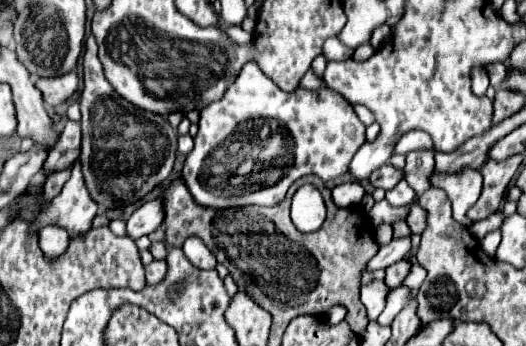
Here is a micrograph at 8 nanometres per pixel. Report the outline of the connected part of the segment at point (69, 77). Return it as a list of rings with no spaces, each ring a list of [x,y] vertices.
[[[69,72],[55,78],[41,78],[37,80],[37,88],[43,92],[49,106],[59,106],[79,90],[79,76],[77,72]]]

